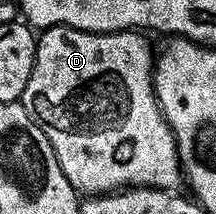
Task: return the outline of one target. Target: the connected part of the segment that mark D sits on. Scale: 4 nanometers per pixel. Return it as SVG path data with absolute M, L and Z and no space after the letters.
M63 27L46 28L37 36L35 66L19 103L47 134L67 182L78 193L182 187L177 143L153 93L155 52L141 36L137 30L84 32Z

